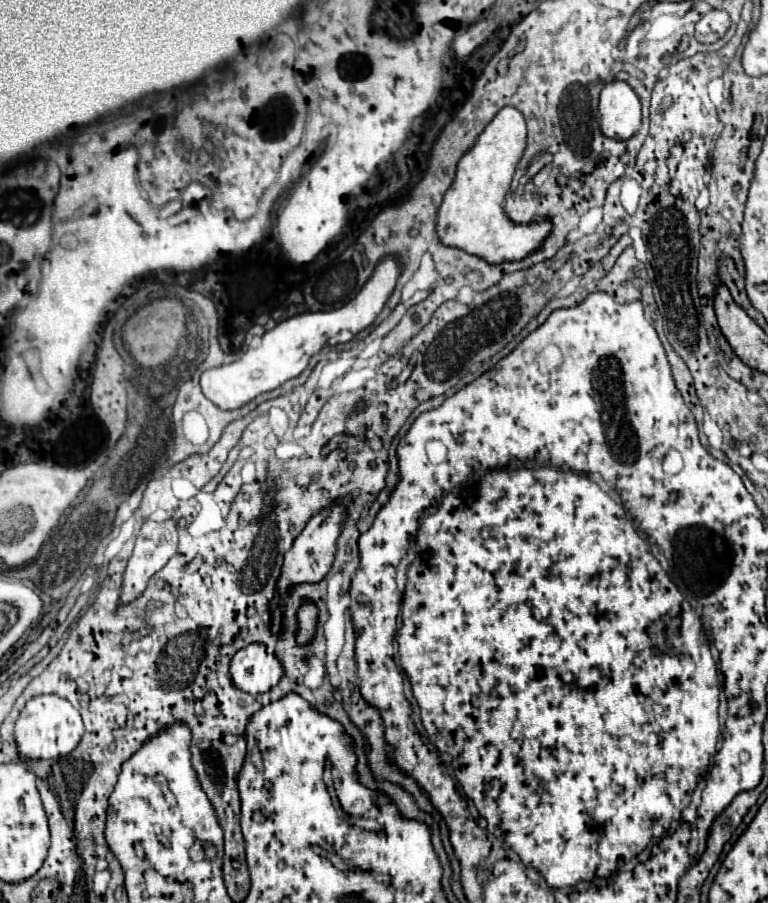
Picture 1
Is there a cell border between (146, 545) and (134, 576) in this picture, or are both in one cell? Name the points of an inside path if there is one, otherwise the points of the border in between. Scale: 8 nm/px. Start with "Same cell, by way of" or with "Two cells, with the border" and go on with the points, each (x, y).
Same cell, by way of (143, 561)

